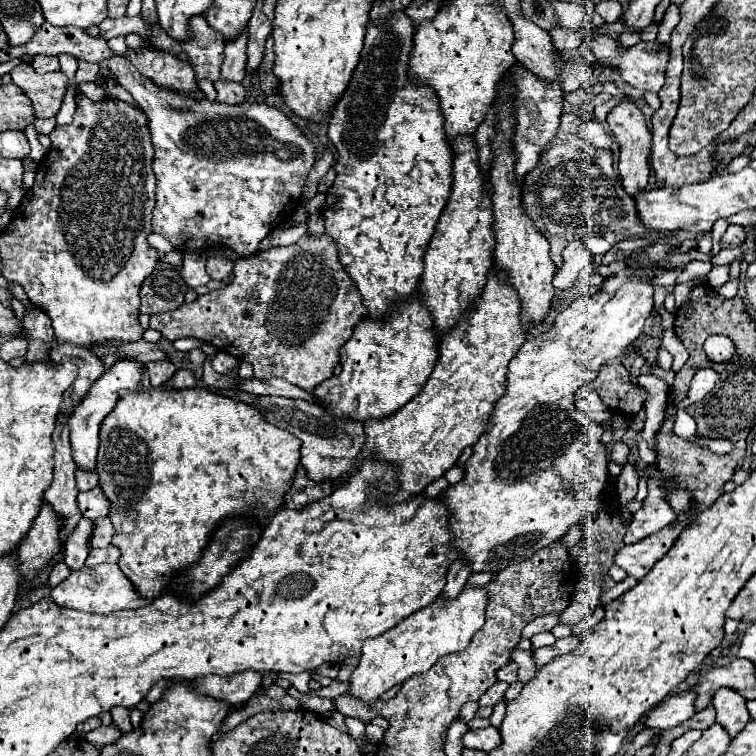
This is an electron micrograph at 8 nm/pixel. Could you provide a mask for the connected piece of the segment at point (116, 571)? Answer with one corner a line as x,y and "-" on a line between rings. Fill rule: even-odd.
99,564
93,568
85,566
83,570
71,572
71,576
67,580
63,580
61,584
57,584
51,590
51,598
59,606
67,606
67,608
81,610
81,612
93,612
93,614
113,614
117,610
141,608
141,606
149,606
153,602
151,598
143,598
135,590
133,582
121,572
121,568
117,564

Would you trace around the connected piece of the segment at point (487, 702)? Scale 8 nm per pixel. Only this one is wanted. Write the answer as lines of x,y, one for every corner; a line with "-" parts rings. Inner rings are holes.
495,682
495,684
479,698
479,706
495,706
495,704
503,698
503,694
505,694
507,688
509,688
509,684
505,684
505,682

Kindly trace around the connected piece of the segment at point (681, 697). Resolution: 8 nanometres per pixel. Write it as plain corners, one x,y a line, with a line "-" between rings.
691,690
679,692
677,696
673,694
667,700
663,700
657,708
649,710
643,716
643,724
647,728
675,728
695,714
693,702
695,694
691,694

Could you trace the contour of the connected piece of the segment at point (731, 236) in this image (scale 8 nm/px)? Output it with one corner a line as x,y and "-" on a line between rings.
729,226
727,232
721,236
723,244
739,246
739,244
743,244
743,240
745,240
745,228
743,226

